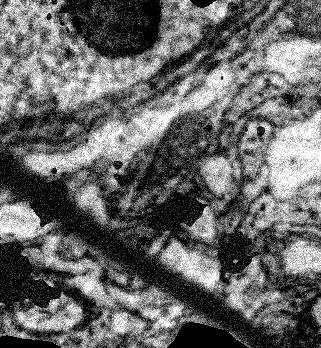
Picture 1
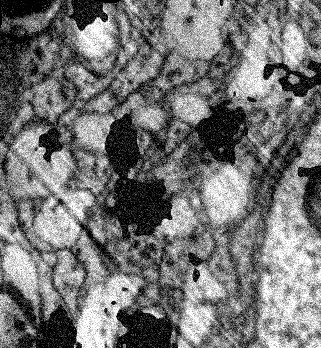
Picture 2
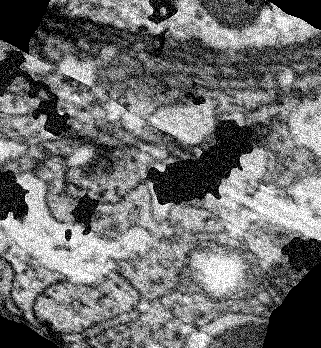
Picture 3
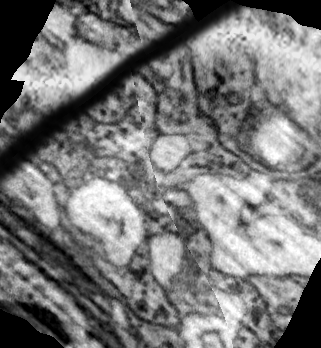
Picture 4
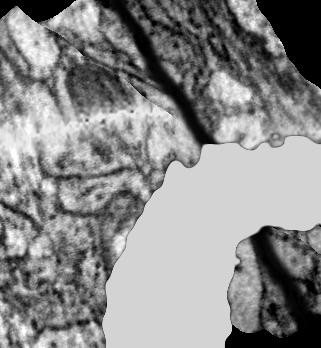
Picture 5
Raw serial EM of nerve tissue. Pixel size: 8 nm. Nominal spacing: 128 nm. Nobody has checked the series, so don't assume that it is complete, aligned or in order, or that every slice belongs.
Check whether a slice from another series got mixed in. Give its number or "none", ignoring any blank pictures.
none

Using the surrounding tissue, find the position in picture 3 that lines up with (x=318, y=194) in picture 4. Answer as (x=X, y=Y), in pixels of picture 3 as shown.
(x=274, y=266)

